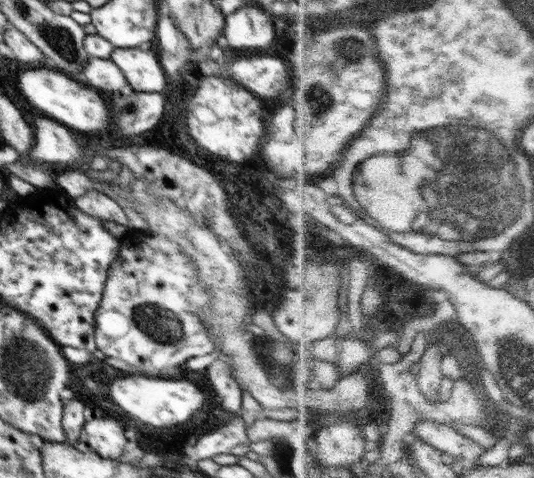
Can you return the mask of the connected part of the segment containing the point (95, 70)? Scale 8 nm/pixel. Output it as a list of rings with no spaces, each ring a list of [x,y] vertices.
[[[89,58],[82,72],[84,72],[83,84],[88,87],[118,91],[124,95],[132,91],[126,76],[111,59]]]

